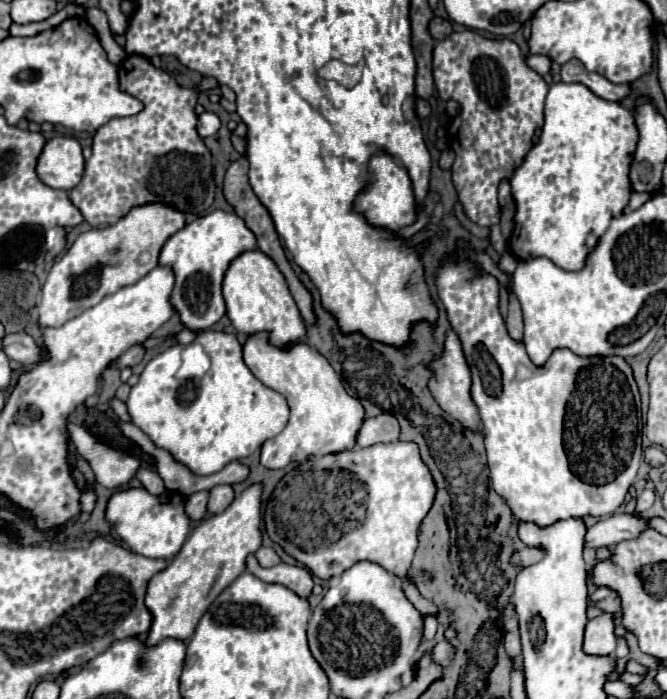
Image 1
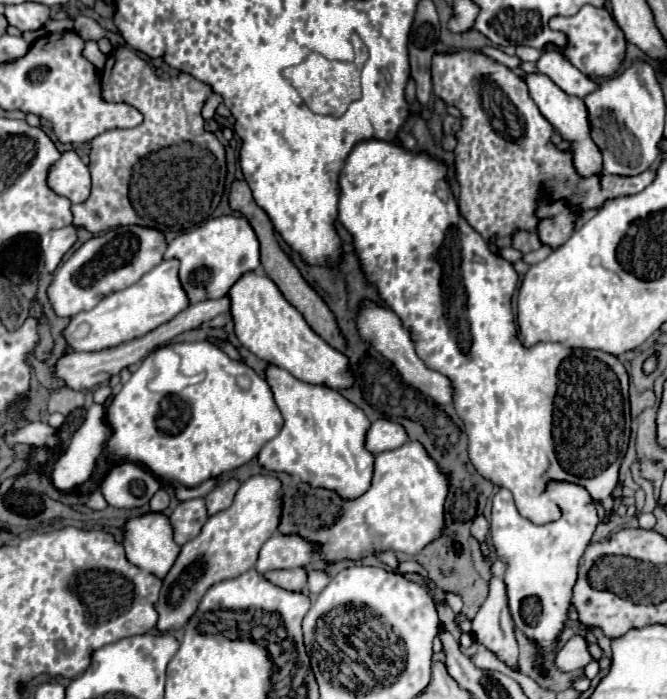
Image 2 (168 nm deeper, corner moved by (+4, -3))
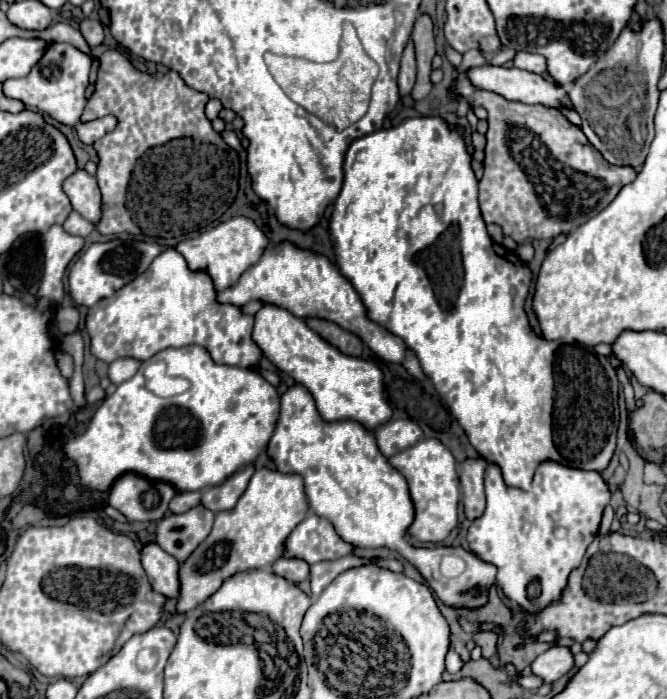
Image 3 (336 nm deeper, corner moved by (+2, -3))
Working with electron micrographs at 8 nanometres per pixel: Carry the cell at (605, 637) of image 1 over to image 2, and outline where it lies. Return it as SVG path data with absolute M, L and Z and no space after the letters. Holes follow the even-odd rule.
M574 635L562 649L558 649L554 665L560 671L576 671L586 667L592 661L592 655L588 651L588 641L582 635Z

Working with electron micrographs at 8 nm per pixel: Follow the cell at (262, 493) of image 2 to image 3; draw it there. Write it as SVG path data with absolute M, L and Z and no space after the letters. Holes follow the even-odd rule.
M262 467L254 473L254 477L250 479L248 489L244 491L244 495L238 499L238 503L228 509L228 511L220 511L216 513L216 521L214 527L210 531L210 535L206 537L206 541L186 559L186 563L180 565L180 599L178 599L178 613L188 613L194 607L198 607L200 603L204 603L204 599L208 599L210 595L214 595L222 583L226 579L230 579L232 575L236 575L238 571L250 571L250 569L264 569L268 565L272 565L276 559L280 559L284 555L284 543L288 539L288 535L294 531L294 527L306 519L306 511L308 511L308 503L306 503L306 495L304 495L304 481L298 473L280 473L276 469L268 469Z

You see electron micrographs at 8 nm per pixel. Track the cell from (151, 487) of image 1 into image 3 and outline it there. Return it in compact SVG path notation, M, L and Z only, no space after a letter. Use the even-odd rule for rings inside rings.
M194 491L194 493L178 493L176 499L172 499L170 503L170 511L172 513L184 513L192 507L198 507L200 505L200 491Z

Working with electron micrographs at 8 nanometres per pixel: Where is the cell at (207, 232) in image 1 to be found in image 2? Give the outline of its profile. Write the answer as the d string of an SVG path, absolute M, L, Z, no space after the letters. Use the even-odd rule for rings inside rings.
M222 215L210 219L198 229L182 233L176 239L172 239L164 253L164 259L172 257L180 261L180 283L182 289L186 291L190 305L224 297L242 273L260 267L258 239L250 223L244 217L234 217L234 215Z

